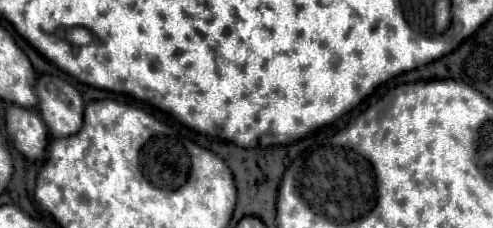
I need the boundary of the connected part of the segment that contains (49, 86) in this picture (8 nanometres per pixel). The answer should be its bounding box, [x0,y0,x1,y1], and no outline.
[36,75,82,137]

